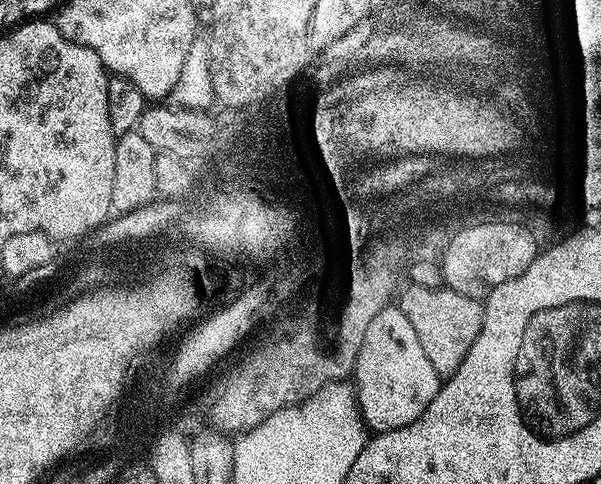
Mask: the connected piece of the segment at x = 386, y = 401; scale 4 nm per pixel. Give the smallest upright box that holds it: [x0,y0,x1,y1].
[354,306,442,434]

